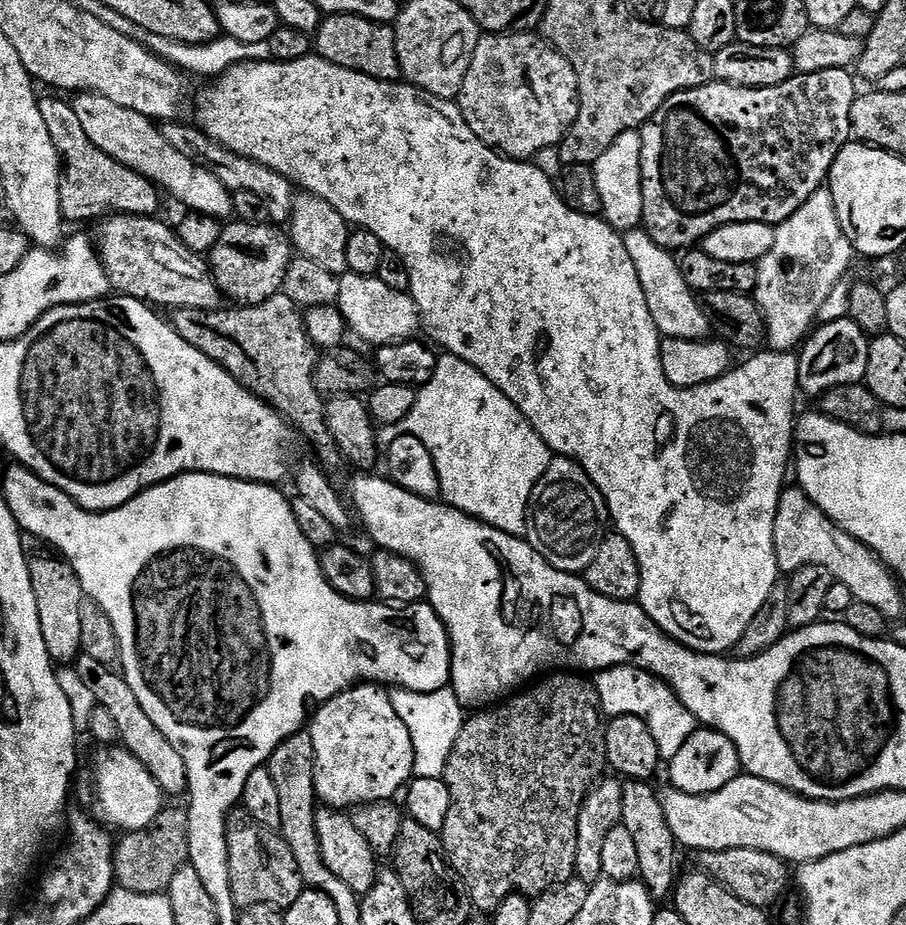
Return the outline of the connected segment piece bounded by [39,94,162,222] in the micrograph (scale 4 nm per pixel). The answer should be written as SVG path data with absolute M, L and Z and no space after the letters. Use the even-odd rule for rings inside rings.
M48 94L39 97L42 110L42 122L46 122L46 130L50 130L50 138L54 141L54 150L58 150L60 159L60 206L65 221L93 220L99 221L105 216L119 214L121 216L155 217L160 208L162 194L152 181L142 174L122 166L110 154L98 150L90 138L86 138L86 130L78 122L78 114L74 114L71 103L63 95Z

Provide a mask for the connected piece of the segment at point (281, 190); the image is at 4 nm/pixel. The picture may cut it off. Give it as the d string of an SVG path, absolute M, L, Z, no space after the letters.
M168 122L162 128L166 142L170 146L174 146L174 150L178 150L183 157L190 158L190 162L194 162L208 170L210 174L214 174L214 178L218 178L218 182L222 182L222 186L229 188L232 193L247 190L248 193L255 194L257 198L262 198L262 206L266 206L268 220L276 226L287 225L292 218L292 201L294 199L294 185L287 176L270 170L270 166L262 166L262 162L242 158L238 154L234 154L234 150L226 150L226 146L214 142L204 132L201 132L199 127L193 126L191 123L189 123L190 125L180 123Z

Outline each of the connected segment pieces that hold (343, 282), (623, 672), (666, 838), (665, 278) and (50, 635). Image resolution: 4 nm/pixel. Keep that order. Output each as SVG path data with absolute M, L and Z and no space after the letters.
M345 272L340 277L340 289L336 299L347 331L352 332L360 340L365 340L371 346L382 344L397 344L403 340L411 340L421 331L420 311L412 301L408 292L390 290L386 282L375 276L363 276L353 272Z
M622 664L619 668L605 668L595 673L594 687L599 707L605 717L637 716L650 726L650 734L654 734L654 742L658 742L660 759L669 762L674 754L682 749L686 740L698 729L698 721L686 706L674 694L674 690L659 676L643 672L631 664Z
M627 781L622 794L621 823L633 836L633 843L637 846L639 864L639 879L655 901L668 897L675 889L678 879L676 870L676 852L678 845L662 810L660 796L654 792L652 784L647 781Z
M643 230L623 233L624 245L638 270L638 282L642 282L642 294L646 294L646 306L654 317L661 337L669 340L706 340L710 336L710 325L702 310L697 293L686 286L682 278L680 261L669 249L658 246L654 238Z
M24 532L20 544L24 547L24 556L28 559L28 580L32 583L32 600L36 603L35 627L46 642L50 658L60 666L68 666L81 655L82 646L82 606L85 602L84 591L78 582L78 574L70 562L59 555L46 540L40 540L34 534Z

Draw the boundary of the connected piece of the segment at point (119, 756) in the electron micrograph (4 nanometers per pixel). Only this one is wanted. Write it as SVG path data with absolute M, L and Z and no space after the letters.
M104 746L99 751L92 764L95 819L109 829L121 828L119 831L124 834L150 826L150 822L158 818L160 809L166 804L166 797L160 791L158 782L154 782L150 770L146 770L146 766L142 766L142 762L138 762L138 758L134 758L134 754L130 754L122 746Z

